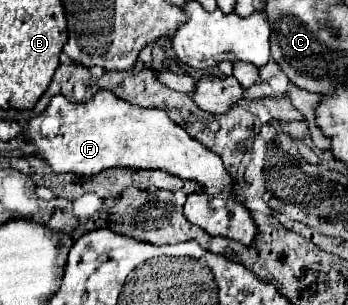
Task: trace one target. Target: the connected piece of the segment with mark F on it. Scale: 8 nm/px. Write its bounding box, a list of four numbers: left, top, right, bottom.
[22,90,256,244]

